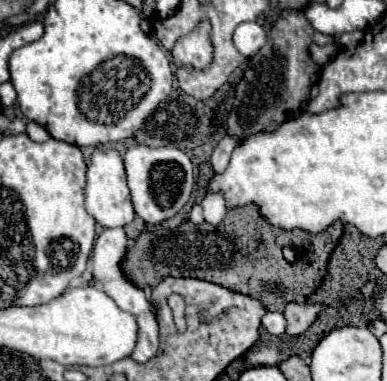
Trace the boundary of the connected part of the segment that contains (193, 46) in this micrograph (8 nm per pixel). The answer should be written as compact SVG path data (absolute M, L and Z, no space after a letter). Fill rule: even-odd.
M201 22L195 32L191 32L185 42L177 42L171 56L175 64L189 64L193 68L207 68L211 60L211 42L209 42L209 22Z

